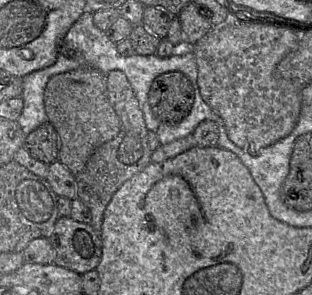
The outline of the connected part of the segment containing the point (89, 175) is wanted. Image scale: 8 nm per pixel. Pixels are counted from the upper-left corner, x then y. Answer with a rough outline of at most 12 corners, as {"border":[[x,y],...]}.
{"border":[[106,74],[121,128],[75,177],[100,232],[115,192],[151,162],[148,129],[131,84]]}

